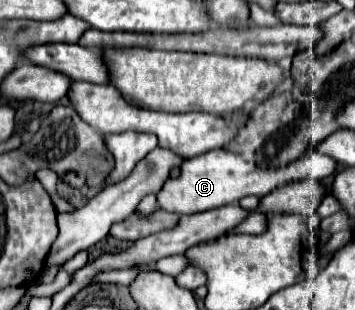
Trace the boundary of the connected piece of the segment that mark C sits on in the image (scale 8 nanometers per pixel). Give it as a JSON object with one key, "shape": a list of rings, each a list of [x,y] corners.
{"shape":[[[208,151],[204,155],[196,155],[192,159],[184,159],[180,165],[180,175],[178,177],[170,177],[164,187],[158,191],[156,199],[158,199],[158,207],[170,213],[178,213],[178,215],[192,215],[192,213],[200,213],[206,209],[216,209],[222,205],[230,205],[240,201],[246,195],[256,195],[256,197],[264,197],[268,195],[272,189],[276,189],[282,183],[288,181],[298,181],[298,179],[316,179],[322,181],[324,177],[332,175],[336,171],[336,163],[332,163],[330,157],[326,155],[318,155],[318,153],[310,153],[304,155],[302,159],[290,163],[288,167],[280,167],[280,169],[260,169],[254,165],[246,165],[242,155],[230,153],[230,151]]]}

